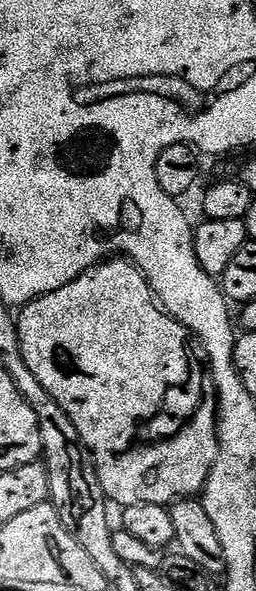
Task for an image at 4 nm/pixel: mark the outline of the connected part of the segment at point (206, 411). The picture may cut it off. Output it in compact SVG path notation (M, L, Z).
M124 257L106 259L104 263L99 263L75 277L71 285L63 285L63 289L55 289L55 293L47 293L26 303L20 308L16 321L19 345L23 349L23 361L27 361L27 369L35 373L39 385L43 385L43 389L47 389L47 393L51 393L51 397L59 401L63 413L71 417L71 425L75 425L82 445L88 449L89 456L93 459L99 485L110 504L118 508L144 503L172 505L179 499L191 499L204 492L207 477L217 460L217 404L210 401L211 387L207 382L207 363L199 350L195 336L182 323L175 321L175 317L167 314L164 307L158 303L147 277L137 268L136 263Z

